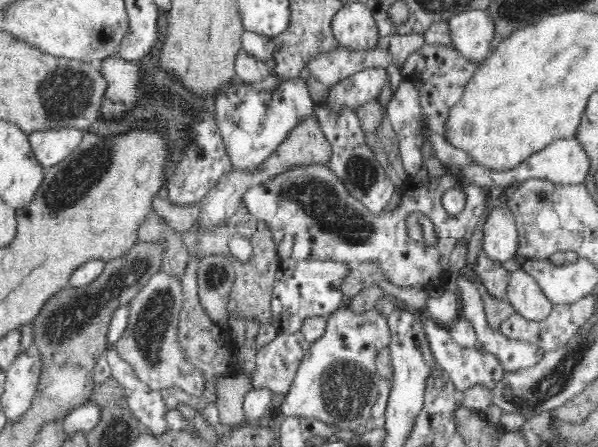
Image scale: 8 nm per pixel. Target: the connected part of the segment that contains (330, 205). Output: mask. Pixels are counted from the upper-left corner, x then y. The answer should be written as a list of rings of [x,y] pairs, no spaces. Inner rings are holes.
[[[421,107],[419,124],[422,132],[421,166],[394,209],[370,211],[348,193],[328,167],[292,169],[272,181],[248,186],[241,193],[241,207],[264,221],[271,230],[292,233],[295,239],[291,257],[295,260],[331,260],[349,266],[370,263],[380,267],[385,279],[394,287],[422,287],[426,291],[444,289],[446,286],[441,279],[450,275],[452,253],[474,237],[474,229],[486,208],[488,188],[470,180],[463,169],[454,171],[436,155],[430,124]],[[448,191],[459,191],[463,197],[463,206],[458,213],[452,214],[444,206],[442,199]],[[413,211],[426,215],[434,225],[436,239],[432,243],[422,243],[408,236],[406,217]]]

